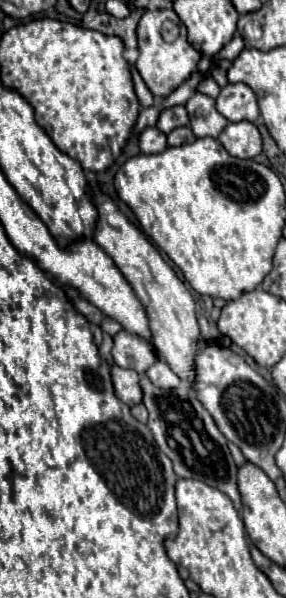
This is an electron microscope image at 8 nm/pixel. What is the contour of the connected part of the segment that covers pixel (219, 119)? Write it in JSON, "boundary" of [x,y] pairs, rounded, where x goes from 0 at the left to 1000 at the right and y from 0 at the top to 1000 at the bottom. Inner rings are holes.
{"boundary":[[[685,154],[650,171],[650,184],[664,194],[664,214],[685,231],[713,231],[713,227],[755,231],[797,207],[797,201],[755,184],[755,167],[720,157]]]}

